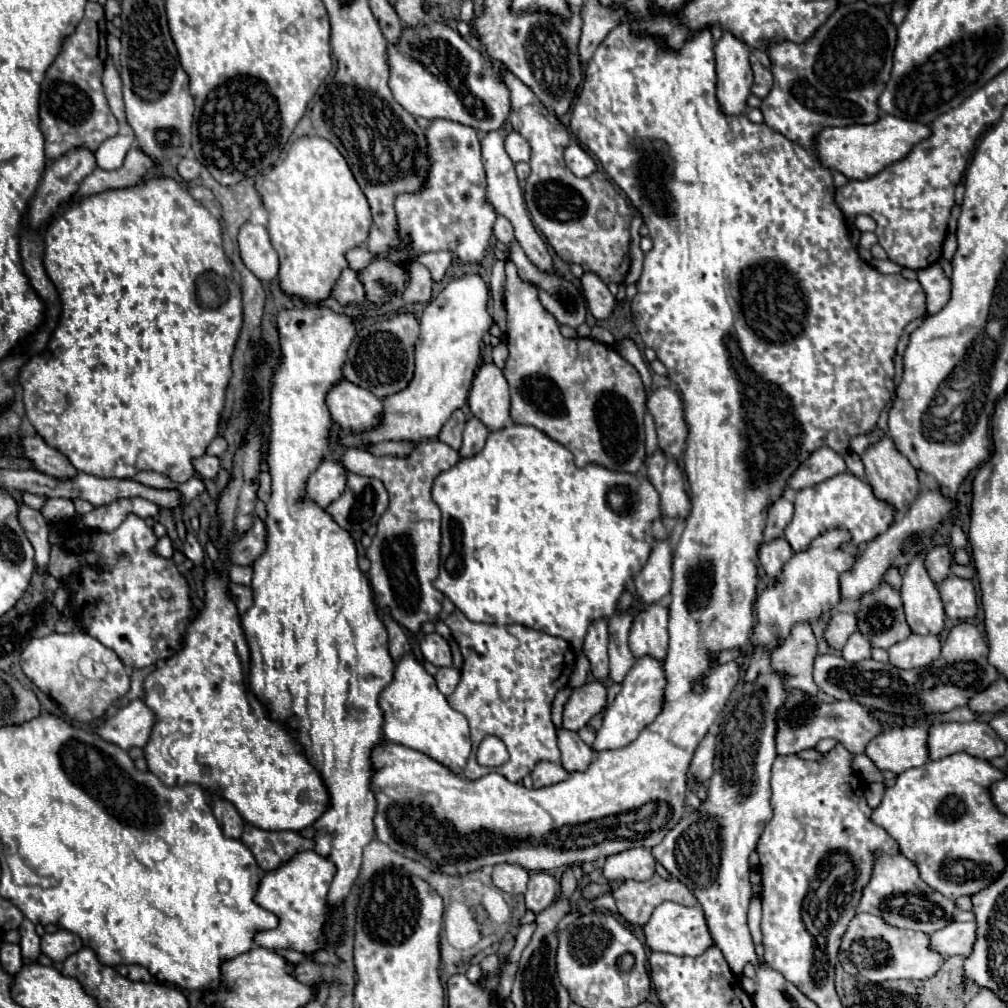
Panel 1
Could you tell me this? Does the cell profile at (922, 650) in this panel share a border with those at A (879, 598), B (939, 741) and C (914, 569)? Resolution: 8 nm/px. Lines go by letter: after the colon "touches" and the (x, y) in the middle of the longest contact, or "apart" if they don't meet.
A: touches (900, 641)
B: apart
C: touches (926, 635)

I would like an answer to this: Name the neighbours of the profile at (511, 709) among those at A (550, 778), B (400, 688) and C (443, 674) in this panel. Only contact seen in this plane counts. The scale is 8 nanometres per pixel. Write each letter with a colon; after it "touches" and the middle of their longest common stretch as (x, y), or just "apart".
A: touches (542, 761)
B: touches (468, 728)
C: touches (457, 684)

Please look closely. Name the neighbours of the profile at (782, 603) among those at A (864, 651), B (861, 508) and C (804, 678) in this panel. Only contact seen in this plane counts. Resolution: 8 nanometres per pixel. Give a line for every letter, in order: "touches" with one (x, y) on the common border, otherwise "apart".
A: apart
B: touches (824, 533)
C: touches (791, 628)

